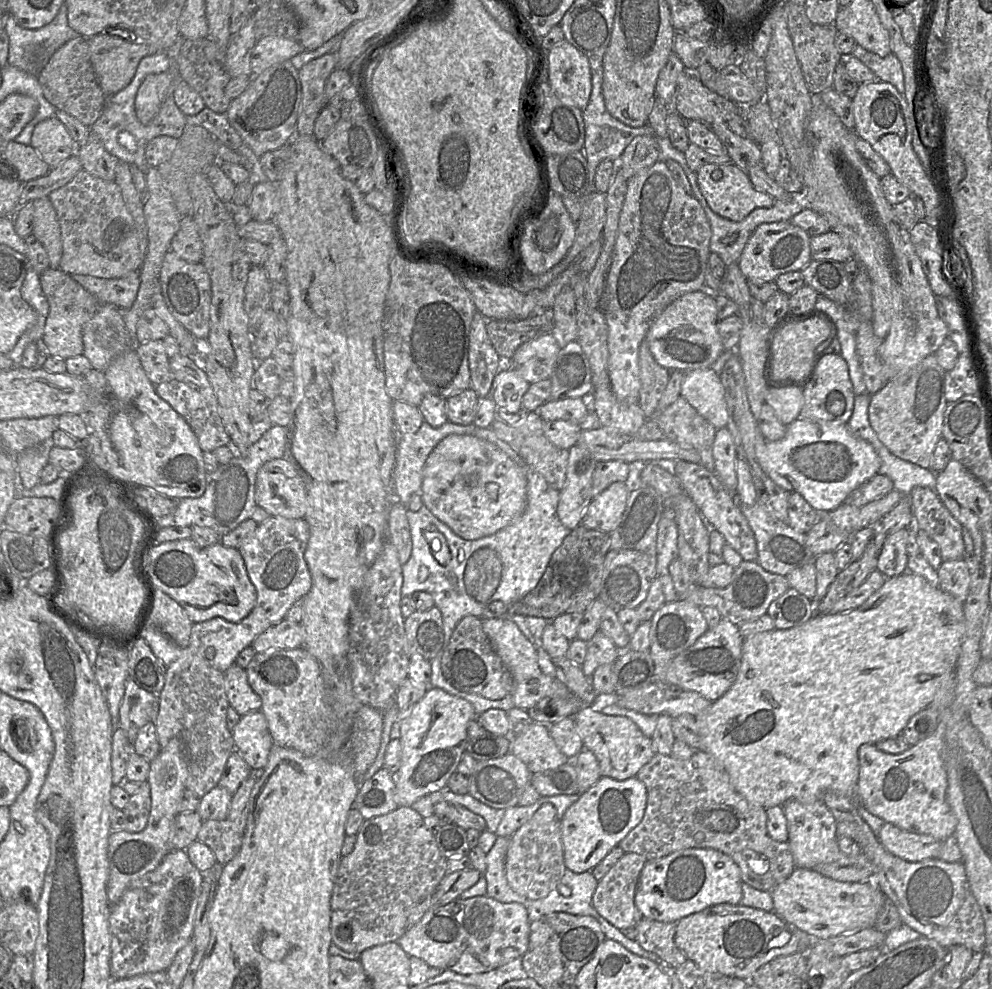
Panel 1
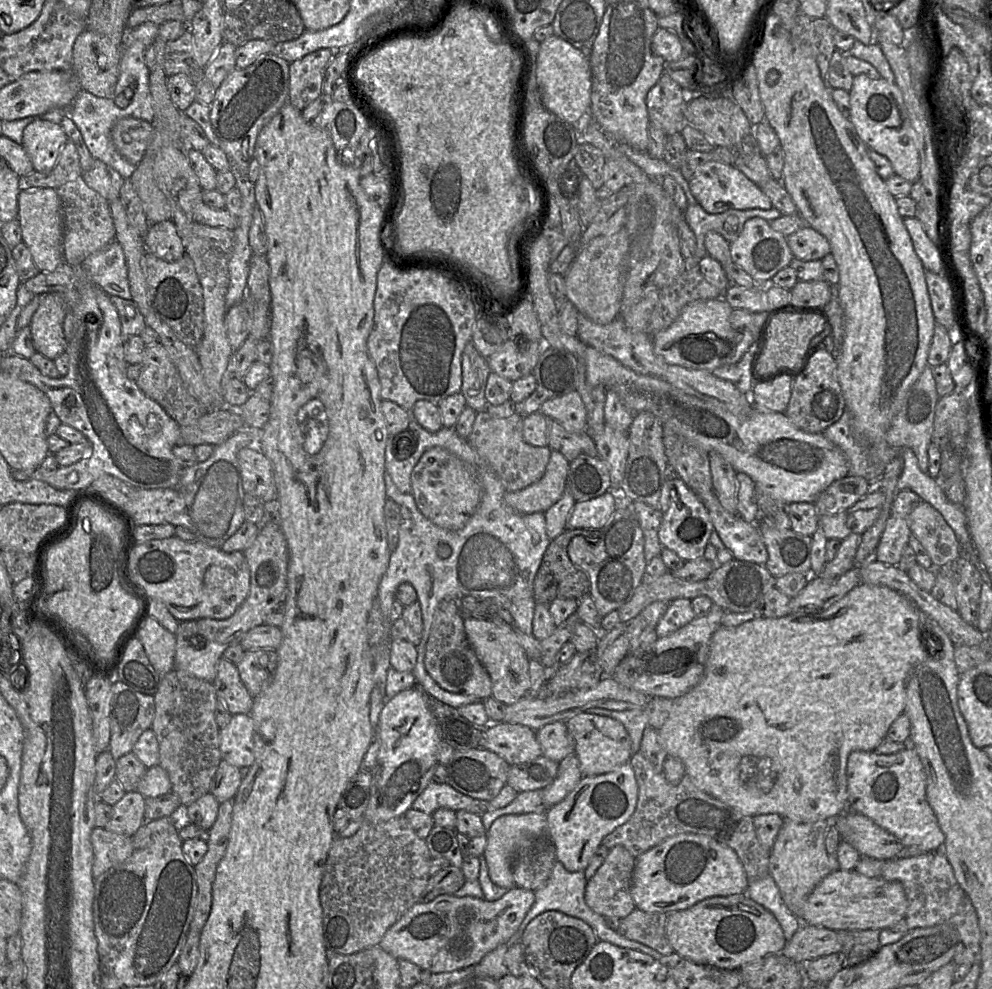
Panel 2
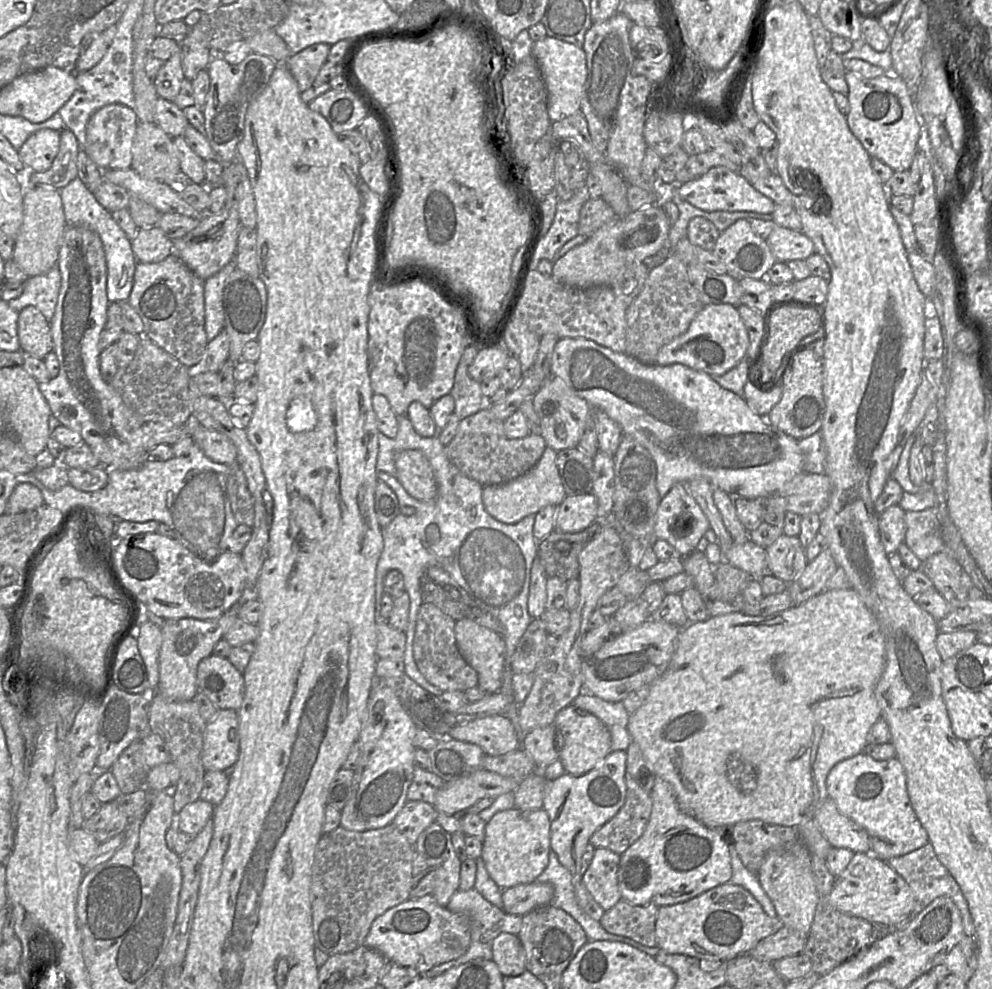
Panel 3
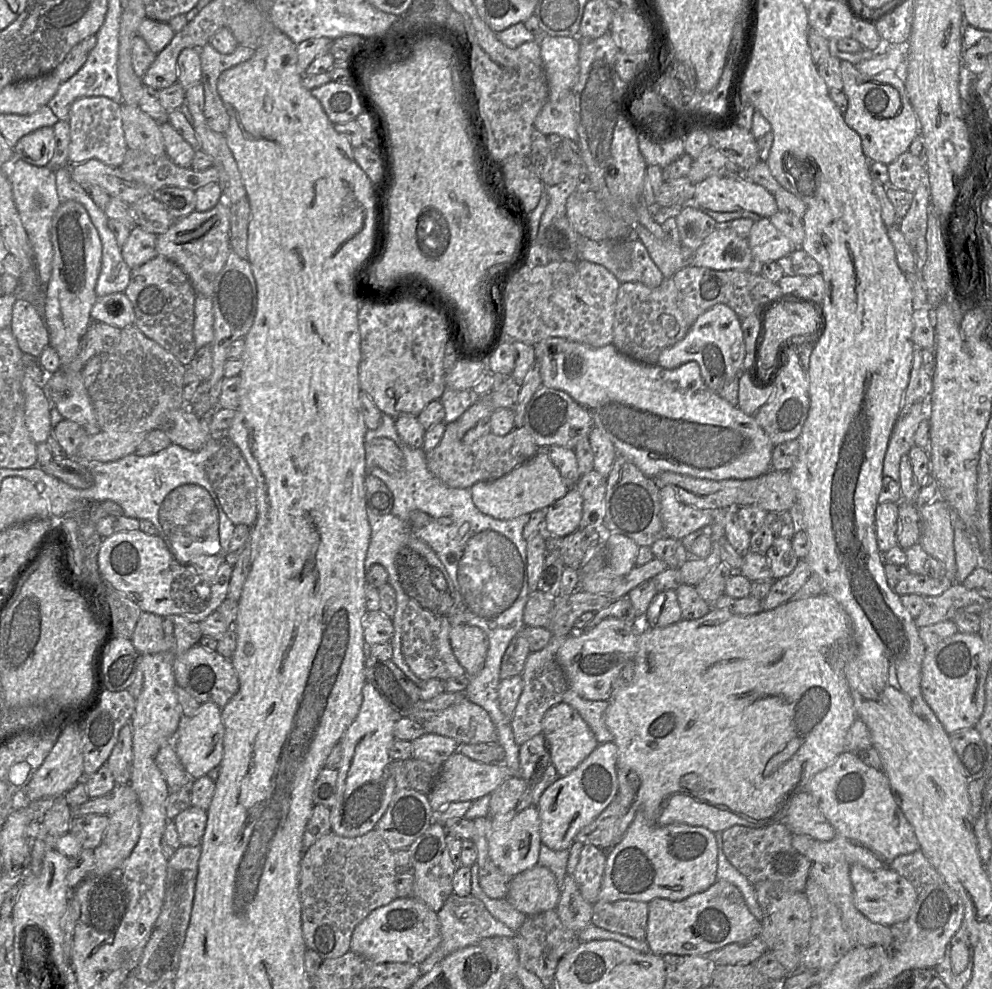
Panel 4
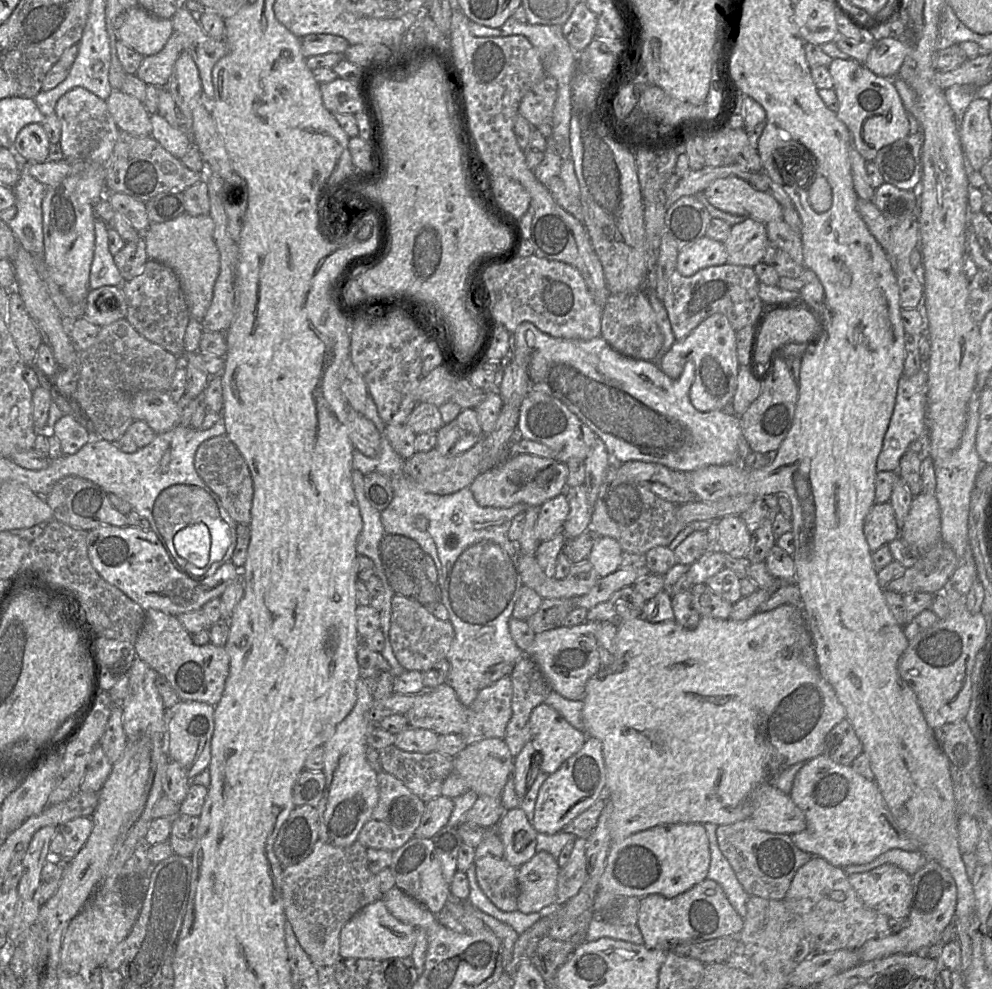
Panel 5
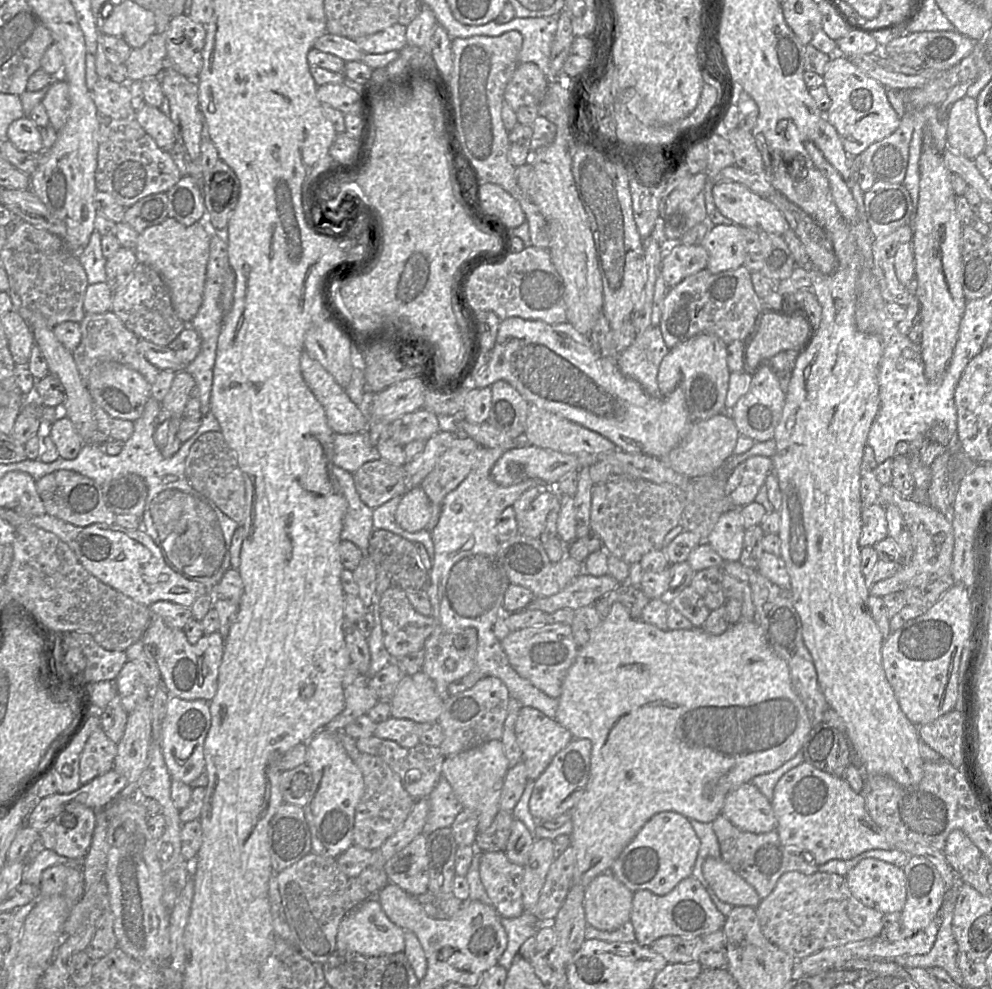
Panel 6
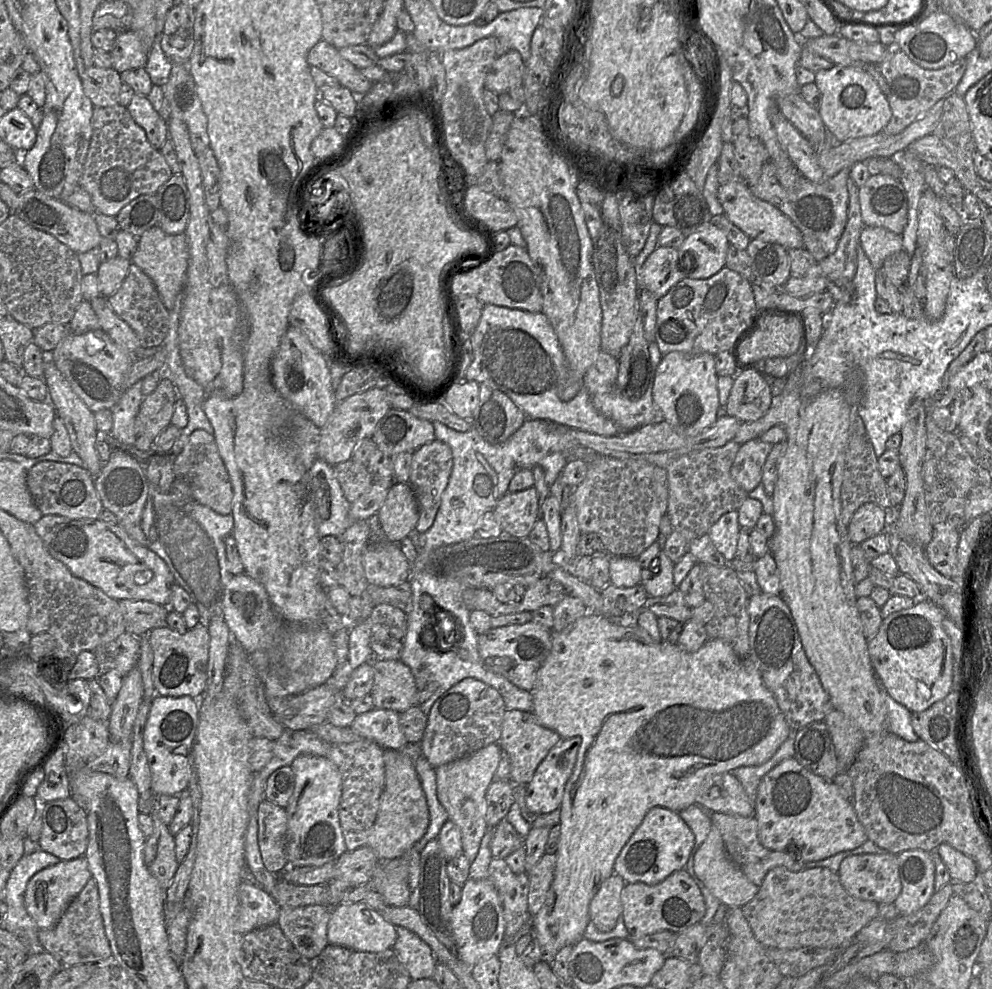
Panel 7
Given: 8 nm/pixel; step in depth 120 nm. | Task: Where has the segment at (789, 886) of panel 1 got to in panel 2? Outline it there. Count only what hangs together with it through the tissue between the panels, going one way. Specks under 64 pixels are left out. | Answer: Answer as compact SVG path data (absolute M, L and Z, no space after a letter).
M838 868L828 874L809 894L803 905L800 920L804 924L832 931L882 930L905 918L907 907L907 897L900 882L887 881L881 876L867 877L854 869L843 870Z

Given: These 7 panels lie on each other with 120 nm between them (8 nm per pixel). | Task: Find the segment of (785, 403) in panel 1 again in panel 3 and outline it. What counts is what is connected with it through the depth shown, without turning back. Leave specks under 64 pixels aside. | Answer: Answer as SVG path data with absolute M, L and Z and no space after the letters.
M747 380L744 385L744 398L749 407L760 416L766 417L780 401L782 386L769 386L768 381Z

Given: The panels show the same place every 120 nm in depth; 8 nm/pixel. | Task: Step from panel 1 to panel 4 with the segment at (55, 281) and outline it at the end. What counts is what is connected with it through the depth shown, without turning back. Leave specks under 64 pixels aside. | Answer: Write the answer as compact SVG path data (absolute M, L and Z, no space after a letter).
M16 299L10 329L23 353L39 358L50 345L50 337L40 311L24 299Z

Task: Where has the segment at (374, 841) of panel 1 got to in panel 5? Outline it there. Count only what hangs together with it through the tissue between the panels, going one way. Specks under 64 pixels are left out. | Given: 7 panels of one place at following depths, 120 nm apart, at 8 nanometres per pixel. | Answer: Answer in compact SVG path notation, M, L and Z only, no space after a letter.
M318 841L312 852L298 864L282 872L282 894L286 920L304 951L316 967L334 967L340 956L340 932L342 927L363 907L382 899L376 874L369 869L367 848L359 841L347 847L336 847Z

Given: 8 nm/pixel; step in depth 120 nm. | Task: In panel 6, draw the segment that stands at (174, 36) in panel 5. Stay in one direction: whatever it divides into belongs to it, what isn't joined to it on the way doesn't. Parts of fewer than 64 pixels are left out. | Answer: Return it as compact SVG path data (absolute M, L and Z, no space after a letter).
M165 32L153 34L142 47L132 49L124 65L130 81L159 78L167 66Z

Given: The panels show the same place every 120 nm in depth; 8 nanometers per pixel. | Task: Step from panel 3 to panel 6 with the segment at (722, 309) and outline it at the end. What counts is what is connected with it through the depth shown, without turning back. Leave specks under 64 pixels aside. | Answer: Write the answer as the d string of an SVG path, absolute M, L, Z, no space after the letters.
M698 334L671 348L660 363L657 383L662 396L680 387L693 422L717 415L725 405L730 371L727 367L727 345L717 336Z

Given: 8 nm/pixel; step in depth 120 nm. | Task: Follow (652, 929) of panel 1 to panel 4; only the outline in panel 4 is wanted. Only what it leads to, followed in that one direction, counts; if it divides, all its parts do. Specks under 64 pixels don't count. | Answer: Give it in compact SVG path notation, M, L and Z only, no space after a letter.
M632 900L597 901L593 906L594 926L637 940L646 939L648 904Z

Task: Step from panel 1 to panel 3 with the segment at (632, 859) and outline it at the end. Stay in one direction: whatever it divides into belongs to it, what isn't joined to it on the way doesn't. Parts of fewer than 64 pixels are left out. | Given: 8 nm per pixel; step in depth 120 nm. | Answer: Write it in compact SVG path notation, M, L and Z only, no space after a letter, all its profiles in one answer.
M596 847L593 859L582 875L585 888L604 911L622 900L617 878L619 862L619 854Z

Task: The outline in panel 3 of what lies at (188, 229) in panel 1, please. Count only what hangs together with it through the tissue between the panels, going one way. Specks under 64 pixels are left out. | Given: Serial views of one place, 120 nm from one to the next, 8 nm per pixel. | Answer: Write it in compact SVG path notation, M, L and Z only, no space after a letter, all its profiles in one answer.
M157 226L138 229L131 248L138 263L158 263L173 255L172 240Z

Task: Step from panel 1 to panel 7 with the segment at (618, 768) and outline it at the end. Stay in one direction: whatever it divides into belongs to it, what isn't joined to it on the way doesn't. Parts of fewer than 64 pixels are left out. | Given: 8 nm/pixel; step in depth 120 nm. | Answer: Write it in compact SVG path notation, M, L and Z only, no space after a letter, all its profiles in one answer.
M507 710L503 716L502 731L498 745L501 750L507 752L510 758L509 780L514 785L528 784L539 764L561 740L562 738L558 733L543 726L532 712Z

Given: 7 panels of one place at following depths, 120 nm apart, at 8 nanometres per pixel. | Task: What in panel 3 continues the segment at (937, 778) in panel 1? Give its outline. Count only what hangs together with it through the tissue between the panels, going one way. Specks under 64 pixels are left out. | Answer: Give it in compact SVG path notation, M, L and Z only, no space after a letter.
M861 753L840 761L830 770L826 788L828 799L835 802L838 810L867 831L871 842L870 854L878 859L887 862L929 843L928 834L917 818L908 795L905 770L897 758L877 761Z

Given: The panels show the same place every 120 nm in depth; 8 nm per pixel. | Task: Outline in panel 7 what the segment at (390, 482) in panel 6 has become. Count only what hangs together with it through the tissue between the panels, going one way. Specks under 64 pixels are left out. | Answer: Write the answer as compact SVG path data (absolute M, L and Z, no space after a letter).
M349 459L334 465L333 469L343 494L350 503L368 492L373 483L373 476L366 464Z

